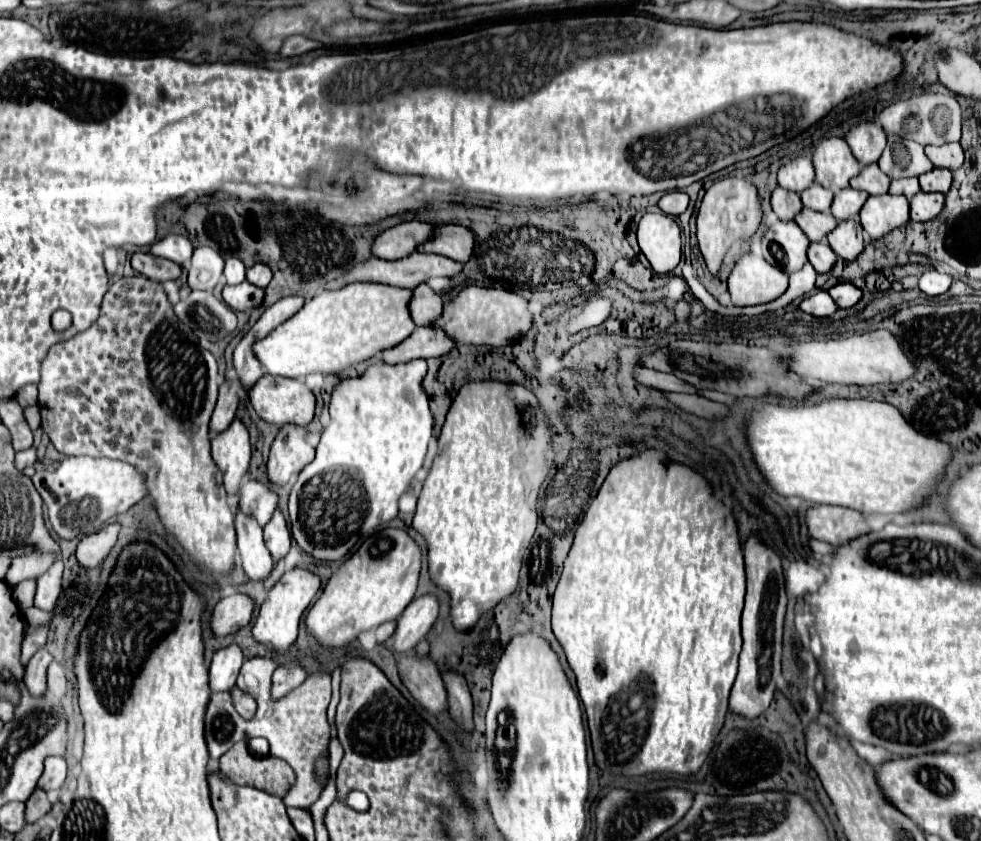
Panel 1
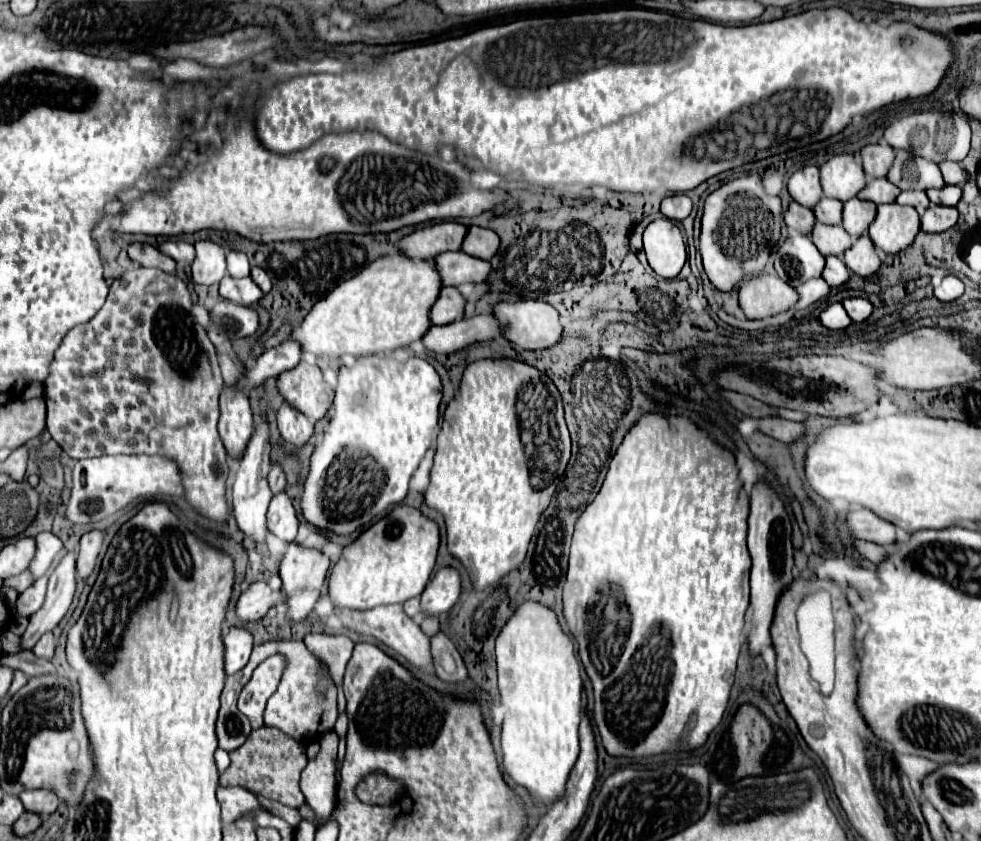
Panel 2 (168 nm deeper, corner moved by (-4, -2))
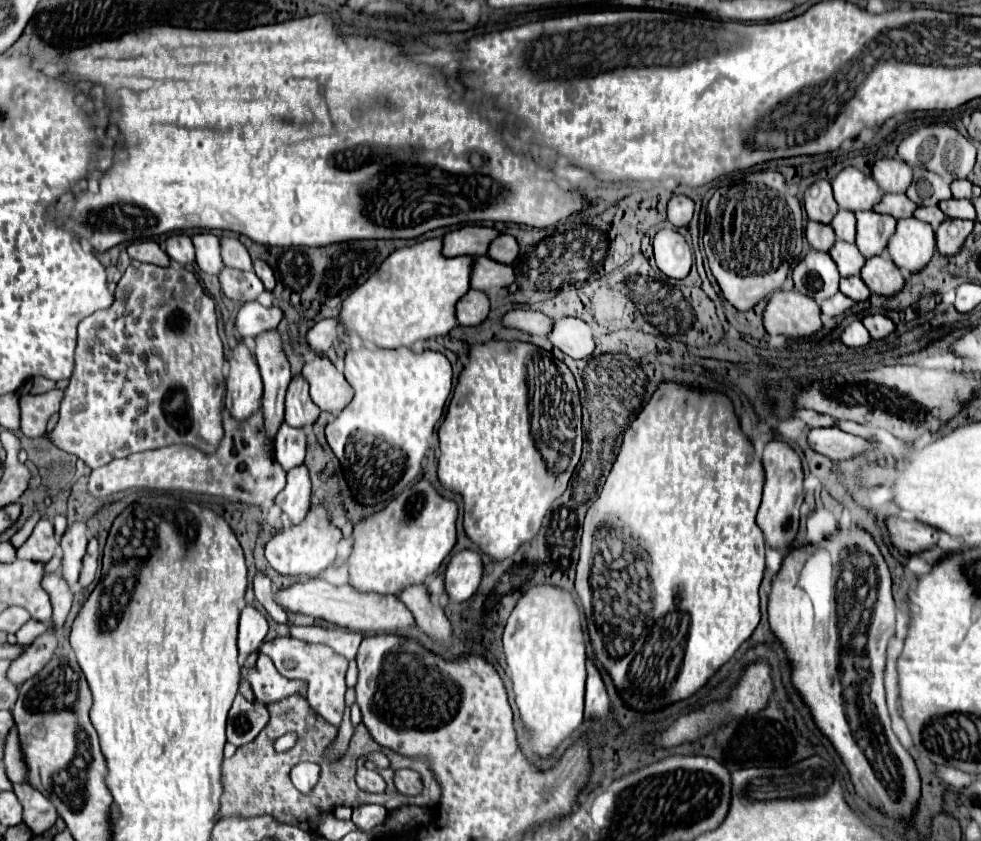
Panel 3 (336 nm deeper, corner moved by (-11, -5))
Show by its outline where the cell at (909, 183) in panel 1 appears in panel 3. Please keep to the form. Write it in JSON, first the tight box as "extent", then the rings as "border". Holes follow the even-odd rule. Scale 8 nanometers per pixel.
{"extent":[914,206,946,230],"border":[[[924,206],[924,208],[918,208],[918,210],[914,212],[914,216],[916,216],[918,220],[922,220],[922,222],[928,222],[934,230],[936,230],[936,228],[940,226],[940,222],[946,218],[938,206]]]}

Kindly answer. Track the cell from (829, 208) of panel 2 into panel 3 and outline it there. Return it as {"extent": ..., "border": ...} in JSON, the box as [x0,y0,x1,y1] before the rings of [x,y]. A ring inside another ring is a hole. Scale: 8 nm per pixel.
{"extent":[832,210,856,242],"border":[[[840,210],[834,216],[834,220],[832,220],[832,228],[834,228],[838,240],[854,242],[854,238],[856,238],[856,218],[854,218],[854,212]]]}

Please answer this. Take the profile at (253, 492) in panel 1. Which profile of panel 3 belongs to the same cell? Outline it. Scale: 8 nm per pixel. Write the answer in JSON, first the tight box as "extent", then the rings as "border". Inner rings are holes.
{"extent":[274,422,306,470],"border":[[[282,422],[276,434],[274,452],[276,452],[276,460],[282,464],[284,470],[302,464],[306,456],[306,430]]]}

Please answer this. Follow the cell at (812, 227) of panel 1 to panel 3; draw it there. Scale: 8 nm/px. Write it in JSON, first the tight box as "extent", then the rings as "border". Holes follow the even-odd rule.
{"extent":[830,240,866,278],"border":[[[836,240],[834,248],[830,250],[830,256],[836,262],[842,278],[858,276],[862,266],[864,266],[864,260],[866,260],[860,254],[860,250],[856,250],[856,244],[848,244],[848,242],[842,242],[842,240]]]}

